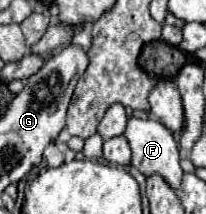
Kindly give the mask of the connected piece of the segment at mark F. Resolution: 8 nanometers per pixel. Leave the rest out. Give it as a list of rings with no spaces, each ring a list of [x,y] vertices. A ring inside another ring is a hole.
[[[130,117],[126,131],[124,131],[130,149],[132,149],[132,165],[144,173],[144,175],[152,175],[152,173],[160,173],[170,187],[178,187],[182,181],[182,169],[180,169],[180,157],[178,157],[178,145],[176,145],[176,137],[174,133],[162,125],[158,119],[138,119],[138,117]]]

